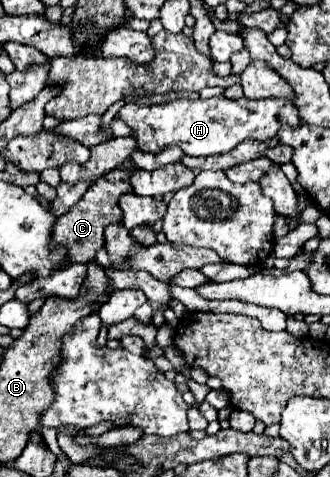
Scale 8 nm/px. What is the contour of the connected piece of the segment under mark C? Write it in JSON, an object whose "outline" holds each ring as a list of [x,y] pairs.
{"outline":[[[116,168],[112,172],[106,172],[88,188],[88,192],[82,196],[80,202],[76,202],[66,214],[62,214],[56,220],[56,226],[52,232],[52,242],[68,248],[70,262],[88,264],[96,256],[96,252],[104,246],[104,228],[110,224],[122,222],[122,210],[118,206],[118,198],[122,194],[134,192],[132,184],[130,184],[130,176],[134,172],[136,172],[136,168]]]}

